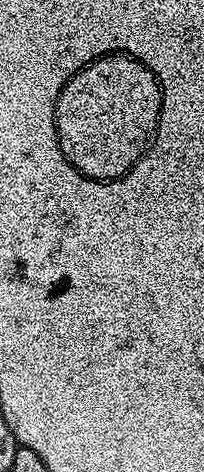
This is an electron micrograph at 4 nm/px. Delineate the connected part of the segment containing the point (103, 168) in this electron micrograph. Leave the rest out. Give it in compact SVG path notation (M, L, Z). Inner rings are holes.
M105 55L99 57L97 61L91 61L85 69L79 69L66 83L66 87L56 104L56 134L60 140L60 149L64 152L64 157L77 171L83 173L86 177L93 177L96 181L113 181L116 177L124 176L144 156L152 138L156 135L156 124L159 118L160 84L156 82L155 75L141 61L137 61L135 57L129 57L127 55Z

